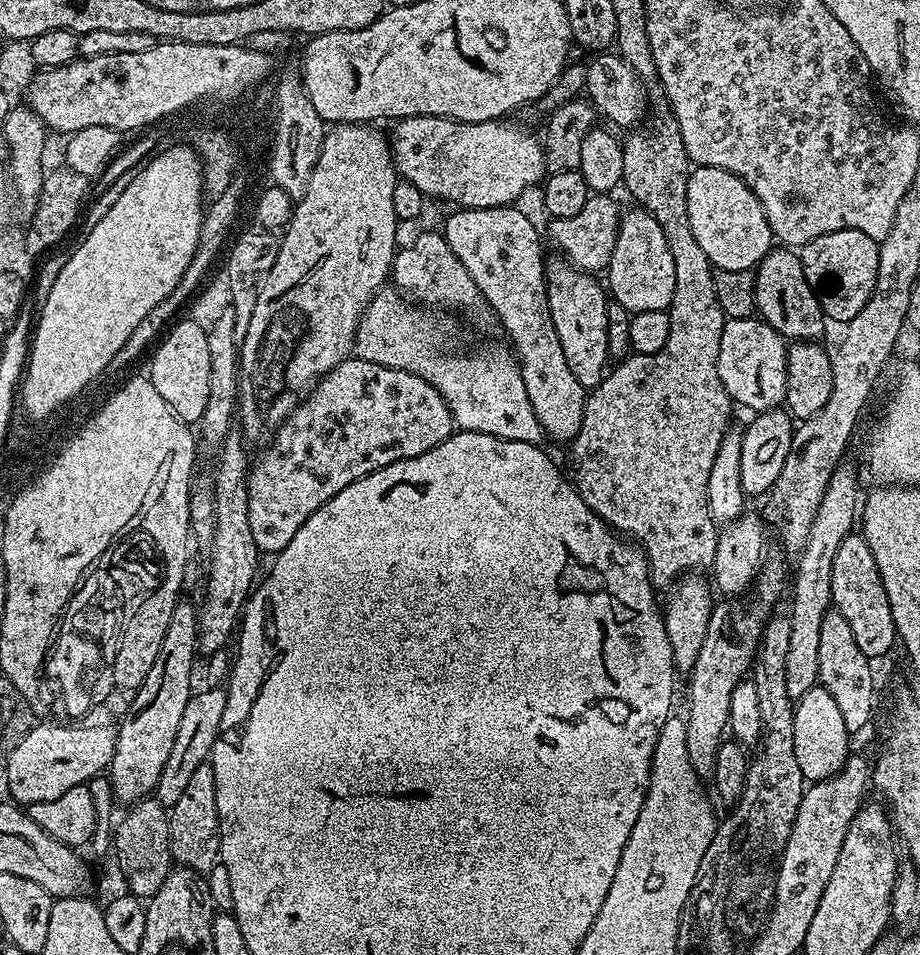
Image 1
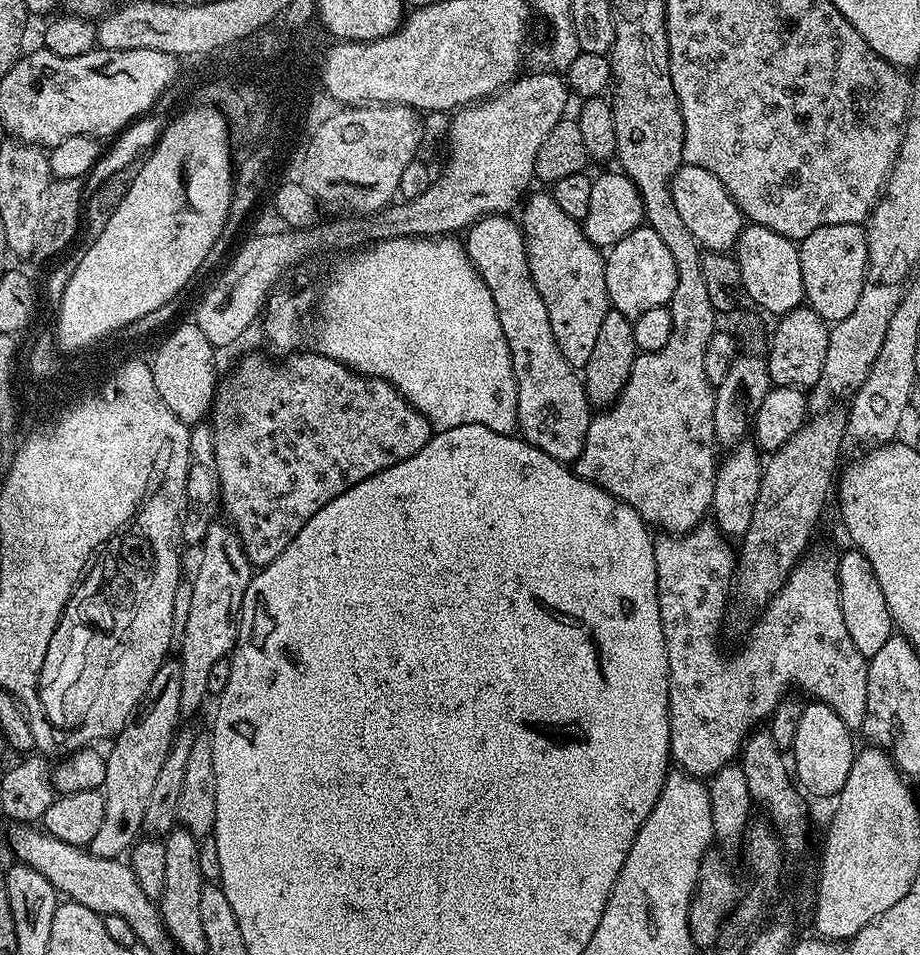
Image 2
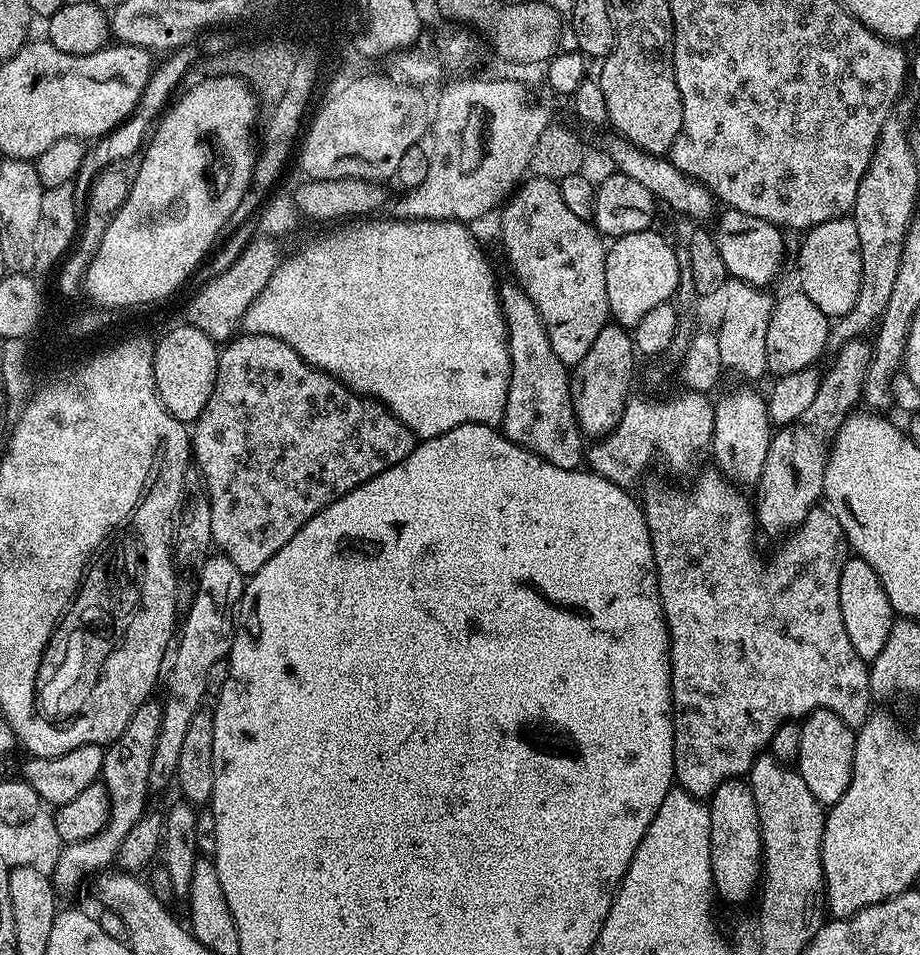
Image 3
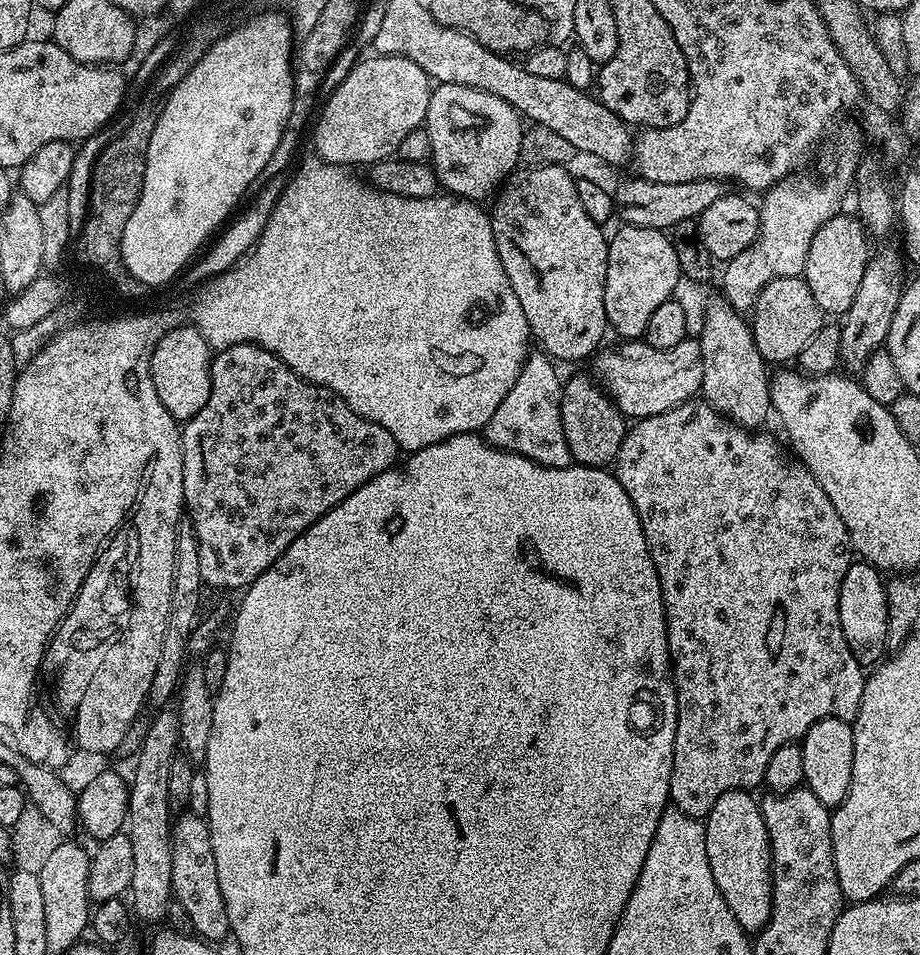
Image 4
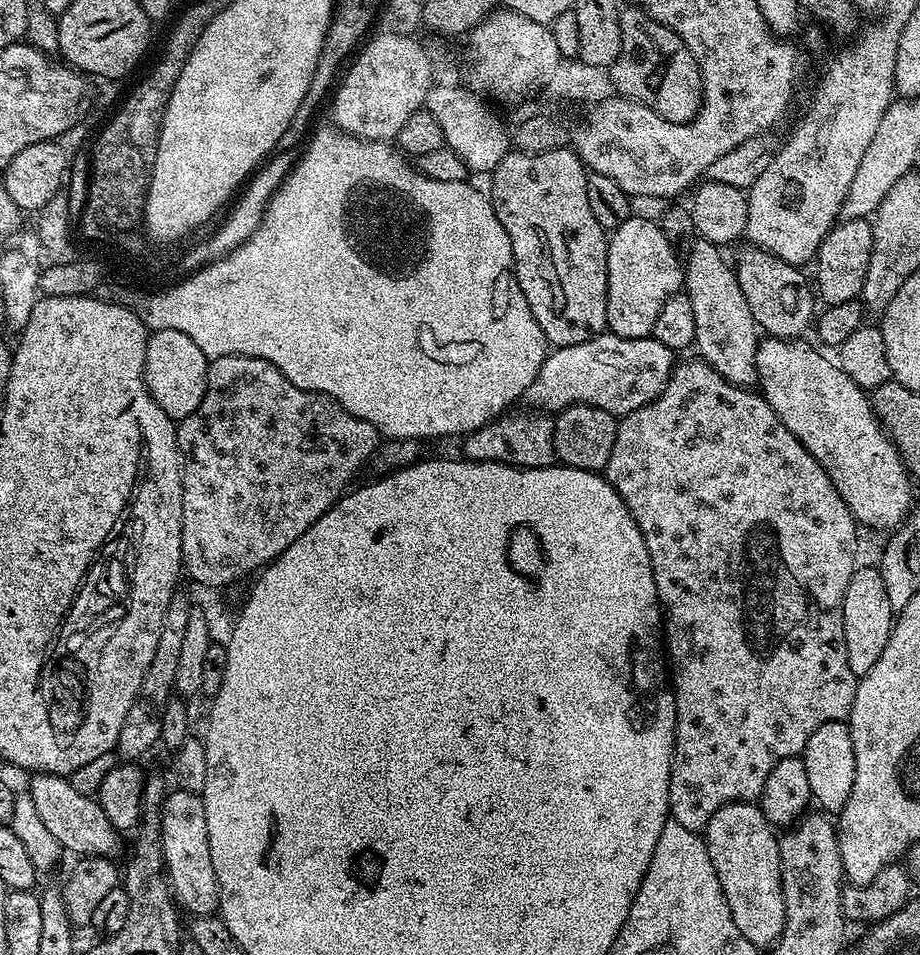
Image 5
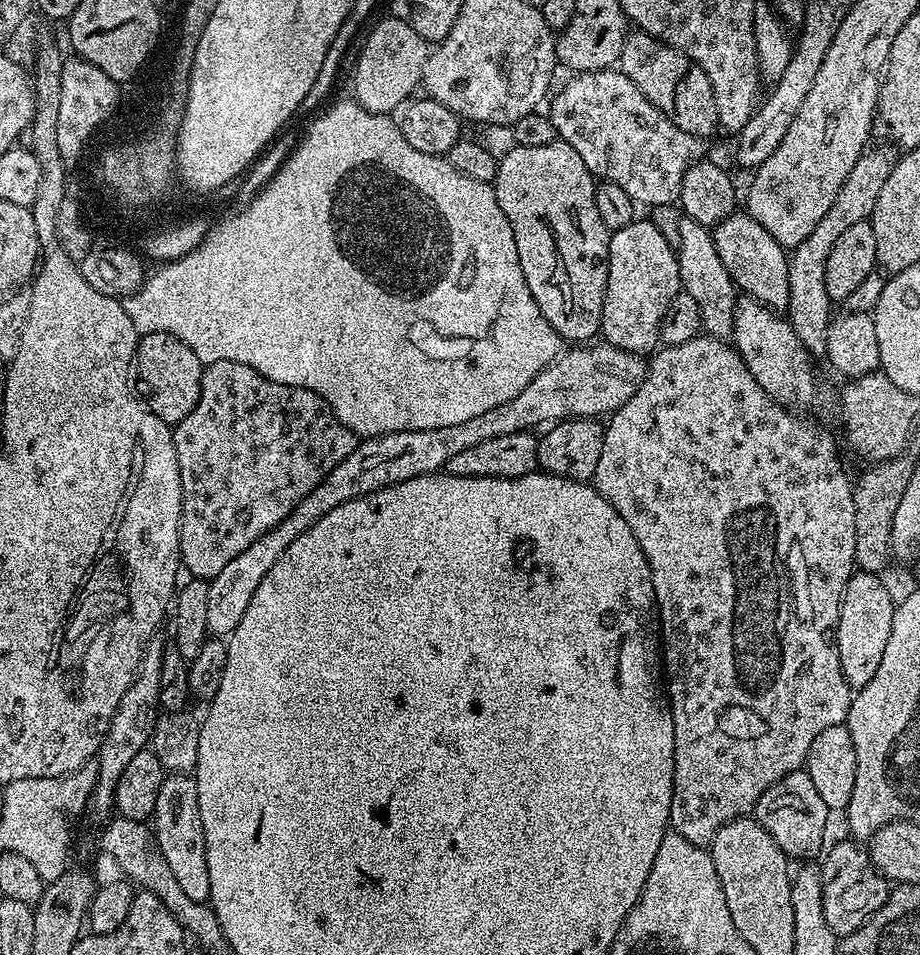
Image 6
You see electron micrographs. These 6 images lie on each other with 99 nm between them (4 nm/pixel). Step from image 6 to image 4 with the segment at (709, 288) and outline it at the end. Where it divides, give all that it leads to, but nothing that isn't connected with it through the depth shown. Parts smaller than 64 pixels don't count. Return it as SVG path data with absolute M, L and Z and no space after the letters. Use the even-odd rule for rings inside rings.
M717 298L709 302L708 309L704 312L704 325L700 328L698 339L702 350L703 399L711 404L721 416L728 417L732 423L749 430L759 429L763 425L760 423L772 412L772 385L769 365L762 358L762 354L758 354L758 346L754 342L754 334L749 321L727 300Z

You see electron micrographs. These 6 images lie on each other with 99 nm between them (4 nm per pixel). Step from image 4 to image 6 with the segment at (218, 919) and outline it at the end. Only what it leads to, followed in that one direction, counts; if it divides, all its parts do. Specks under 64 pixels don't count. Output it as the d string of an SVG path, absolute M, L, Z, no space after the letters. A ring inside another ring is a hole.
M165 775L162 790L158 790L158 802L150 824L162 850L162 858L166 858L186 898L194 898L194 902L207 901L210 894L210 870L206 870L206 838L202 830L202 814L198 810L196 781L191 775Z

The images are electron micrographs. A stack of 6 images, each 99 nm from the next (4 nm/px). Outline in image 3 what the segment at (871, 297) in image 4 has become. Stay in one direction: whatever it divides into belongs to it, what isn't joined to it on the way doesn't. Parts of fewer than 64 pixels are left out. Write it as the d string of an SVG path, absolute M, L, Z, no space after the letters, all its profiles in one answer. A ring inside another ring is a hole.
M866 339L848 340L841 348L835 349L834 355L836 357L833 358L828 372L826 368L826 371L821 375L818 394L814 394L814 402L810 402L810 407L805 410L802 422L785 424L777 427L772 433L770 450L766 450L766 466L762 466L762 474L758 481L760 494L754 498L754 510L758 515L759 523L763 527L765 524L772 532L785 531L784 533L787 533L790 529L793 529L808 516L808 511L811 508L817 507L818 501L824 495L824 475L826 474L828 449L832 438L837 429L840 428L841 421L861 403L864 395L864 383L870 370L873 349L873 345L869 341L867 344L864 340Z

